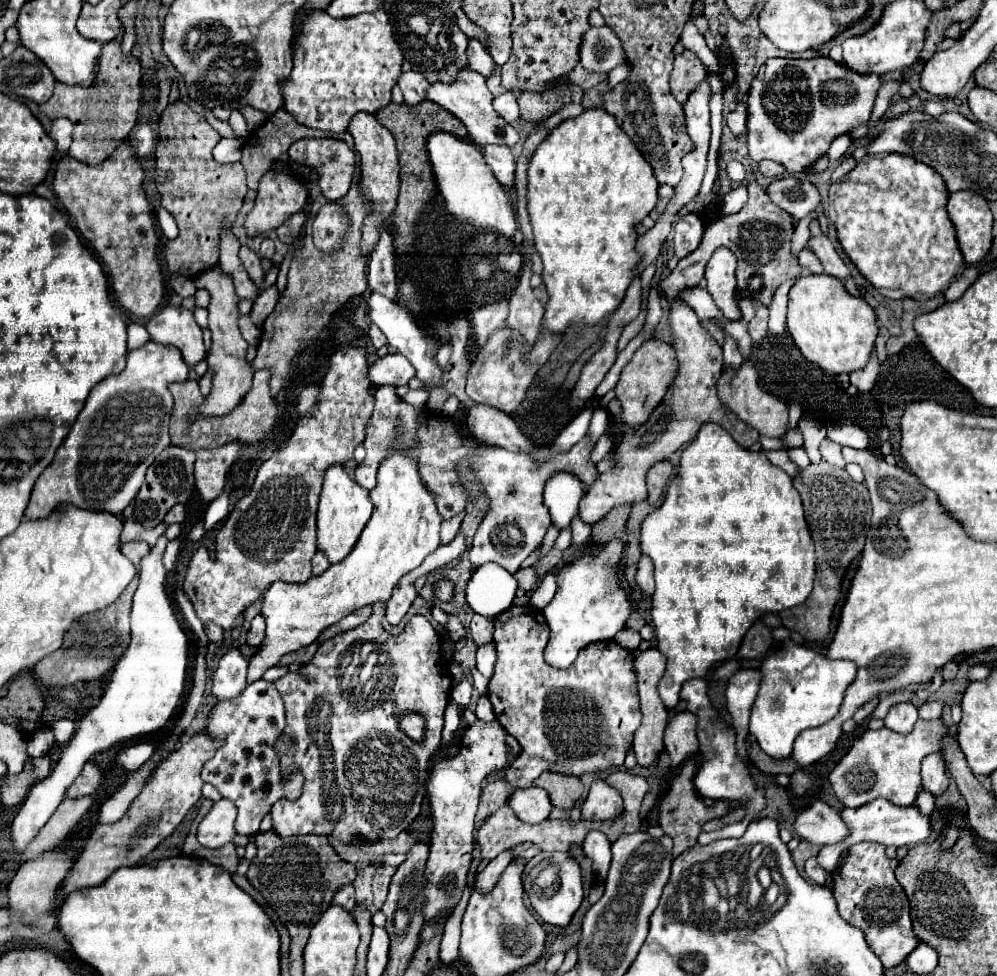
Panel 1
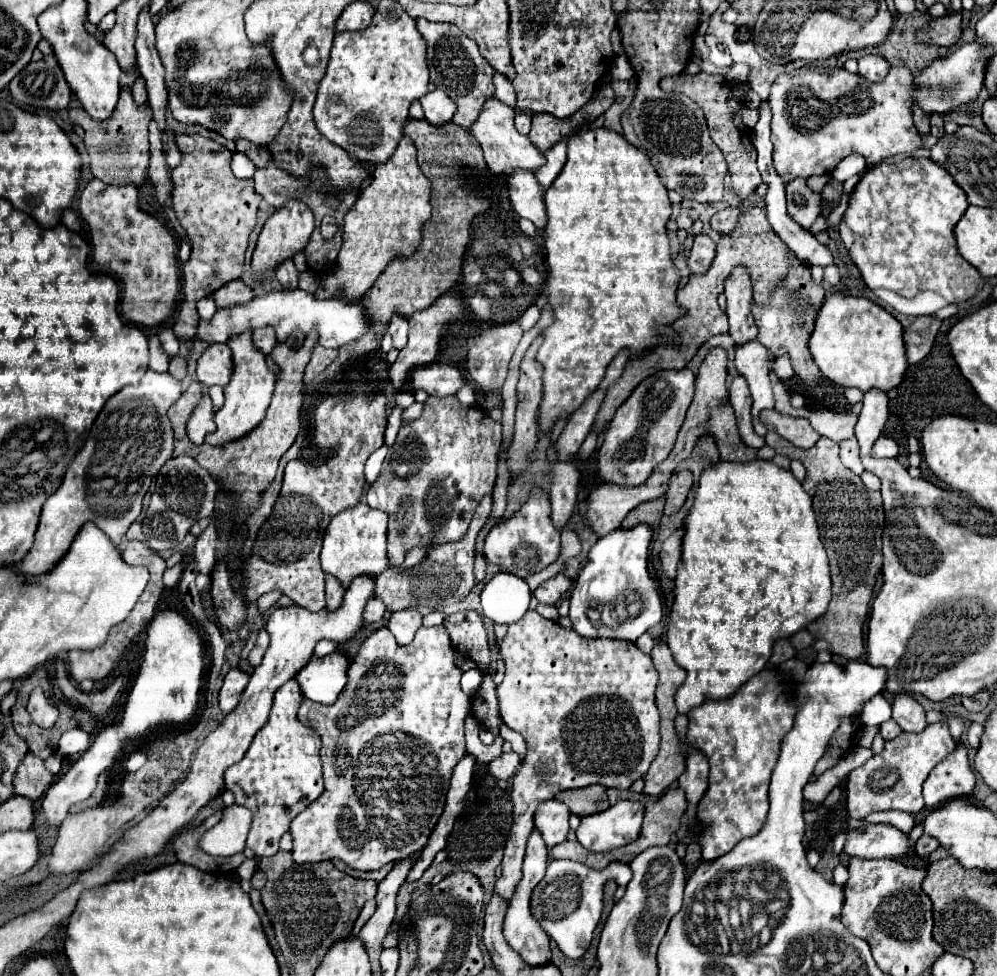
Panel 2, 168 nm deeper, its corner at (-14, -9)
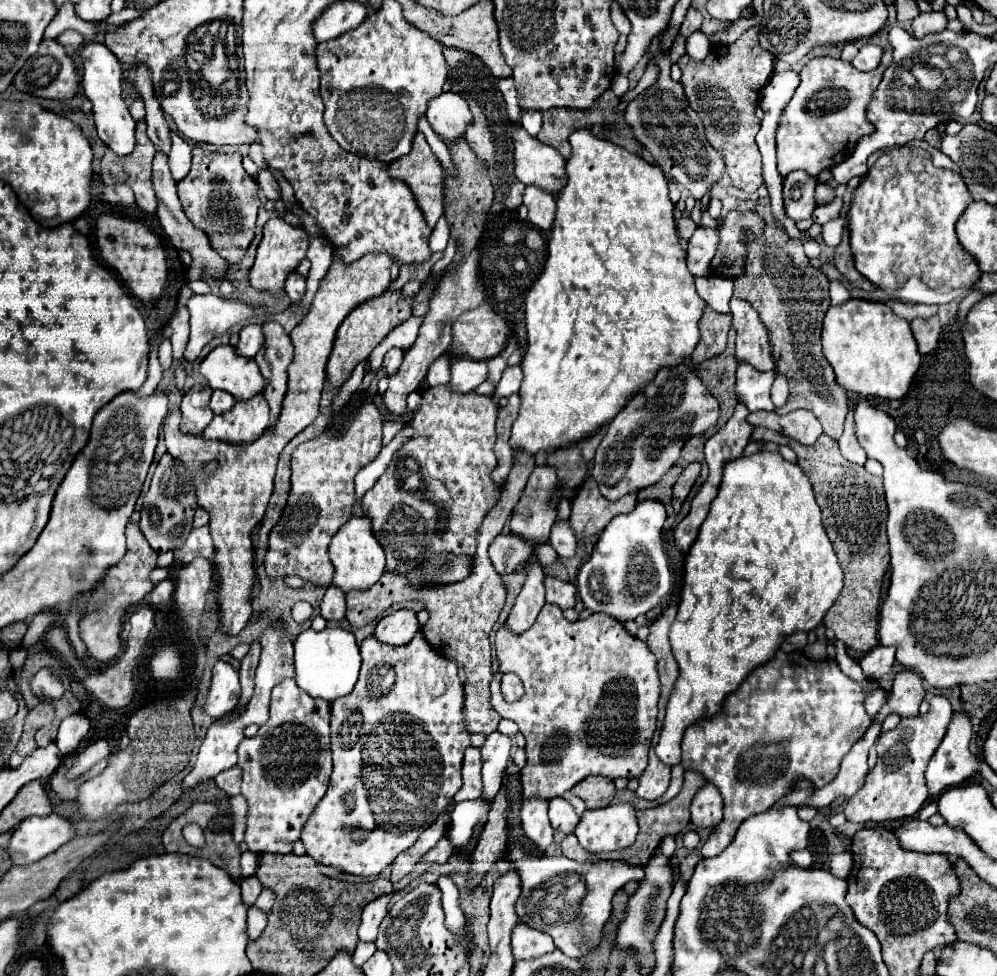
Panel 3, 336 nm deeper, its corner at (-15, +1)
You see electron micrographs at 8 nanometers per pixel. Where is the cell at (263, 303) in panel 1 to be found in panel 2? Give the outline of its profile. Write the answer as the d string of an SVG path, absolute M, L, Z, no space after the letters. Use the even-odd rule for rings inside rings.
M260 327L260 329L254 329L252 339L254 339L254 345L262 349L264 355L268 355L276 345L276 331L272 327Z

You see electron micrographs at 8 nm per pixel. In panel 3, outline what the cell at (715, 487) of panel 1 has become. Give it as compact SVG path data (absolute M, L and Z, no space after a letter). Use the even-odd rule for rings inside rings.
M759 451L759 453L751 455L751 457L739 457L739 459L731 461L731 463L727 463L725 471L723 471L723 483L719 487L719 495L711 503L711 511L709 511L705 523L701 525L699 537L691 545L689 555L685 559L685 581L683 581L683 591L681 591L681 603L679 603L677 617L675 617L675 621L671 625L671 631L669 631L673 657L677 659L677 665L679 665L679 677L677 677L675 689L671 693L671 699L667 703L667 715L665 715L661 739L659 739L657 747L655 747L655 755L669 767L681 763L681 743L685 729L689 725L701 721L701 719L709 719L709 717L717 715L723 709L723 703L725 703L727 695L735 693L739 689L739 685L747 679L747 675L753 669L757 669L757 667L765 665L767 661L771 661L787 635L797 633L797 631L815 629L823 621L823 615L829 611L829 607L839 597L841 587L843 587L843 571L841 571L841 567L837 563L835 549L833 549L833 545L831 545L831 541L829 541L829 537L827 537L827 533L825 533L825 529L821 525L821 509L815 503L811 483L801 473L801 469L795 463L785 461L779 453L763 453L763 451Z

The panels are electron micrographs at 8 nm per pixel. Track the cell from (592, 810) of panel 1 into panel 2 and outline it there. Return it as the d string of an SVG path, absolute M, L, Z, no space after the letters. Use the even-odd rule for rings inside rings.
M620 799L606 811L588 815L576 829L578 841L590 851L610 851L632 843L642 827L644 805Z

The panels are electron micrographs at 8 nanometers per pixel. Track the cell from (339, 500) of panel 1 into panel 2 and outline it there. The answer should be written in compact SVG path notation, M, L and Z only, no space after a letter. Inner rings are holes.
M358 503L352 509L340 511L330 521L326 535L324 535L322 569L326 573L332 573L342 583L344 589L358 575L380 575L388 565L386 529L388 529L388 515L384 511L368 507L364 503Z

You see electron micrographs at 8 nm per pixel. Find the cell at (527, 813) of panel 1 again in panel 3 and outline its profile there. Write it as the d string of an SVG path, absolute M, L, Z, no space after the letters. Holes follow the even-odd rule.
M555 797L549 801L549 819L551 819L551 827L569 835L575 831L577 823L581 821L581 815L575 813L573 805L567 803L561 797Z

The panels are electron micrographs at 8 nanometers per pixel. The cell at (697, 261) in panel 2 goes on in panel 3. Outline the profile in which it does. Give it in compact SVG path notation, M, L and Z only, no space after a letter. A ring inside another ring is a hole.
M709 227L695 229L693 237L689 239L689 249L687 249L687 265L695 277L711 275L709 265L717 251L717 245L719 245L717 229L709 229Z

